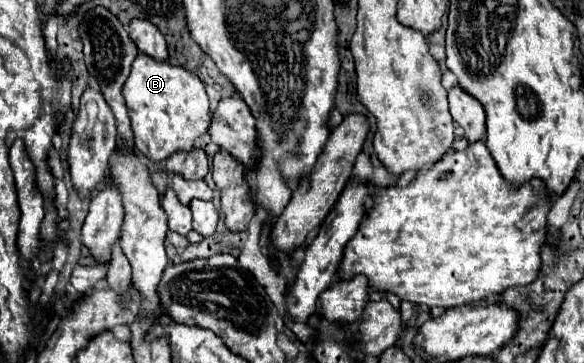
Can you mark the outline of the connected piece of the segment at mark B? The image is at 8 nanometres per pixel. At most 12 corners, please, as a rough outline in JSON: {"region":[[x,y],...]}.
{"region":[[151,21],[123,97],[135,147],[165,161],[207,131],[195,73],[171,65]]}

